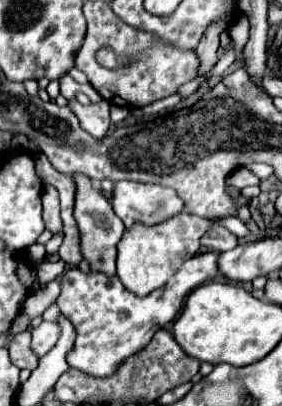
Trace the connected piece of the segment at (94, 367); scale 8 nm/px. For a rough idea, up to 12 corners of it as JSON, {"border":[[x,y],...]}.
{"border":[[193,256],[161,290],[129,294],[117,276],[61,276],[57,306],[77,332],[69,366],[95,378],[177,318],[219,276]]}

